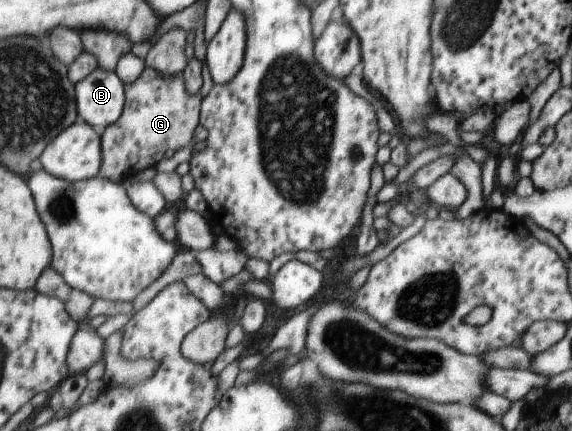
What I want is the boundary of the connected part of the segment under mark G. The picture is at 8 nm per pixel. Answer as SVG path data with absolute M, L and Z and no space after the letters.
M146 67L142 75L126 86L126 108L122 113L121 119L118 119L114 125L105 128L100 132L102 136L102 167L101 173L115 182L127 181L132 176L149 168L150 165L156 165L164 157L164 153L176 151L186 147L192 141L192 133L198 125L198 113L201 113L200 101L202 97L200 92L196 95L186 93L185 82L182 75L176 77L162 77L162 73Z

